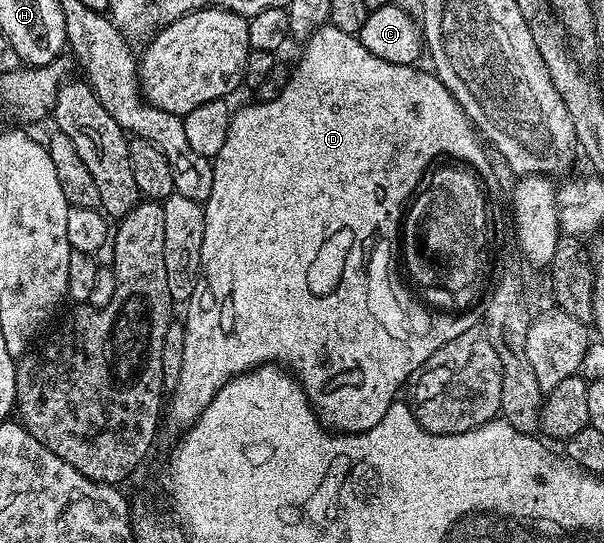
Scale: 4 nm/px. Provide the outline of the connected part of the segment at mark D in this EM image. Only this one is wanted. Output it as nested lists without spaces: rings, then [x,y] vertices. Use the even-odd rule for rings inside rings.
[[[332,24],[322,25],[311,37],[308,38],[303,46],[304,54],[300,57],[300,66],[291,70],[286,87],[278,99],[269,101],[253,100],[252,105],[244,105],[241,109],[237,108],[230,119],[230,131],[226,131],[226,143],[222,143],[222,151],[212,161],[214,171],[214,188],[210,191],[210,199],[203,202],[204,218],[206,219],[206,235],[202,235],[202,259],[200,260],[200,278],[194,287],[194,295],[186,303],[188,314],[182,317],[185,327],[185,347],[183,348],[182,371],[179,372],[178,383],[170,390],[172,402],[167,402],[166,417],[176,425],[190,427],[206,411],[206,407],[218,395],[218,391],[230,379],[238,375],[248,373],[251,369],[256,369],[259,365],[271,365],[273,363],[285,368],[293,377],[299,381],[300,386],[312,404],[312,410],[320,418],[320,424],[329,431],[337,433],[365,433],[386,415],[386,411],[392,406],[393,401],[397,400],[400,388],[407,386],[413,380],[415,374],[420,372],[420,368],[450,339],[458,339],[462,331],[470,331],[481,324],[482,314],[485,309],[486,287],[488,281],[488,257],[490,258],[490,210],[488,211],[488,201],[498,197],[494,181],[494,172],[491,166],[489,150],[482,140],[477,128],[472,124],[472,120],[465,115],[462,107],[454,99],[454,95],[436,77],[435,72],[427,68],[418,69],[413,65],[399,65],[398,63],[388,63],[383,59],[378,59],[377,55],[372,55],[360,42],[359,36],[338,31],[338,27]]]

